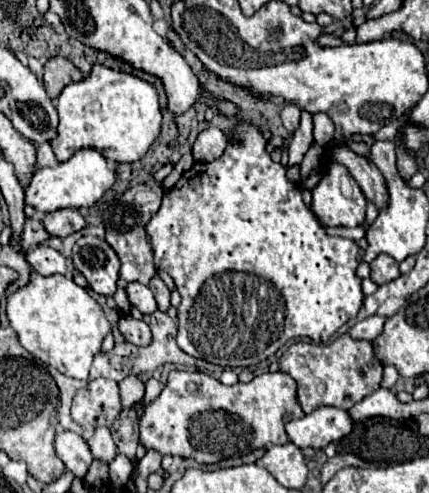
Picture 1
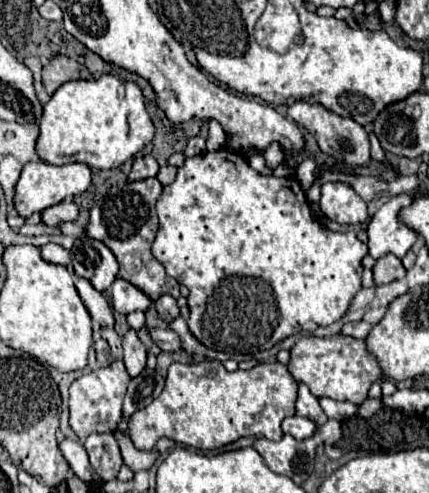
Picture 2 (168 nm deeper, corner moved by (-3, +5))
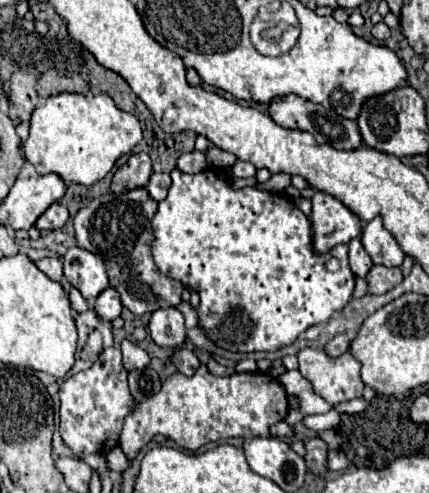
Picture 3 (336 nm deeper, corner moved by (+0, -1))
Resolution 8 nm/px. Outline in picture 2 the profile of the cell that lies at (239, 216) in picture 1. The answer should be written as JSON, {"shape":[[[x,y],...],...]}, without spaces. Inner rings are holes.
{"shape":[[[221,148],[217,152],[205,152],[195,158],[187,158],[185,164],[179,168],[177,178],[173,184],[165,186],[159,200],[157,200],[157,216],[159,216],[159,232],[155,236],[155,242],[151,246],[155,258],[163,262],[169,276],[173,276],[177,282],[185,284],[189,288],[189,330],[191,334],[207,348],[227,352],[227,354],[255,354],[261,350],[271,350],[275,344],[279,344],[283,338],[297,332],[297,326],[303,326],[305,322],[313,320],[319,326],[329,326],[337,320],[341,320],[351,302],[353,296],[361,288],[361,274],[363,266],[361,260],[369,252],[367,244],[357,238],[355,232],[331,232],[325,226],[321,226],[309,208],[309,202],[305,198],[303,188],[299,186],[297,178],[279,178],[279,176],[263,176],[257,170],[253,170],[247,162],[247,158],[231,148]]]}

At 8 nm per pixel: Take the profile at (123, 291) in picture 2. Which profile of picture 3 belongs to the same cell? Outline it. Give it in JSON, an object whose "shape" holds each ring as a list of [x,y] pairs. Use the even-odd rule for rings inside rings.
{"shape":[[[106,288],[98,298],[96,298],[96,306],[94,306],[96,314],[102,320],[114,320],[120,316],[122,312],[122,304],[120,304],[120,296],[116,296],[114,288]]]}

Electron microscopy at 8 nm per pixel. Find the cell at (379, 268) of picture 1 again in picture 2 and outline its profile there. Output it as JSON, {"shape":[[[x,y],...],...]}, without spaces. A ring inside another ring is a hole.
{"shape":[[[387,254],[383,258],[377,260],[375,268],[373,268],[373,278],[375,278],[375,284],[381,286],[381,284],[389,284],[397,278],[403,278],[405,276],[405,268],[401,264],[401,260],[393,254]]]}

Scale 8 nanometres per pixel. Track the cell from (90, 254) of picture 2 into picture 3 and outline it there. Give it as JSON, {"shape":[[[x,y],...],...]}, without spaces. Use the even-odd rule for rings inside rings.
{"shape":[[[78,246],[70,248],[64,256],[64,276],[88,302],[108,288],[108,274],[104,264],[100,264],[92,252]]]}

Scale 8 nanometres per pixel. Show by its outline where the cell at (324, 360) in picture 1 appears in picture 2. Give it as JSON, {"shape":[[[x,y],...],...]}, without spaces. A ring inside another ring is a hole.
{"shape":[[[303,336],[291,348],[289,370],[293,378],[305,384],[313,396],[317,398],[333,398],[333,400],[347,400],[353,404],[361,404],[371,384],[381,376],[381,366],[377,358],[367,350],[365,340],[357,340],[351,336],[331,336],[331,338],[317,338],[317,336]]]}

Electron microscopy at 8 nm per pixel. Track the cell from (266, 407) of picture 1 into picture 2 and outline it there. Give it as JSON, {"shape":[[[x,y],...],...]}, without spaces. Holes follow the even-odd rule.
{"shape":[[[203,360],[203,362],[197,362],[197,364],[173,362],[173,364],[169,366],[167,378],[165,378],[165,388],[163,388],[161,396],[155,398],[145,410],[139,410],[139,414],[135,414],[135,418],[131,418],[131,430],[129,430],[131,442],[133,442],[133,446],[135,446],[137,450],[153,450],[159,438],[171,438],[171,440],[175,440],[175,442],[179,442],[179,444],[193,446],[193,448],[197,448],[197,450],[213,450],[213,448],[223,448],[223,446],[227,446],[227,444],[231,444],[231,442],[235,442],[235,440],[239,440],[239,438],[243,438],[243,436],[263,436],[263,438],[269,438],[269,440],[279,440],[279,438],[283,438],[281,422],[283,422],[283,418],[287,418],[287,410],[293,408],[293,414],[295,414],[297,388],[299,388],[299,384],[295,382],[295,378],[293,378],[291,372],[287,370],[287,366],[285,366],[285,364],[279,364],[279,362],[275,362],[275,364],[257,364],[257,366],[251,368],[251,370],[237,370],[237,372],[227,372],[227,370],[223,368],[223,364],[217,362],[217,360]]]}

